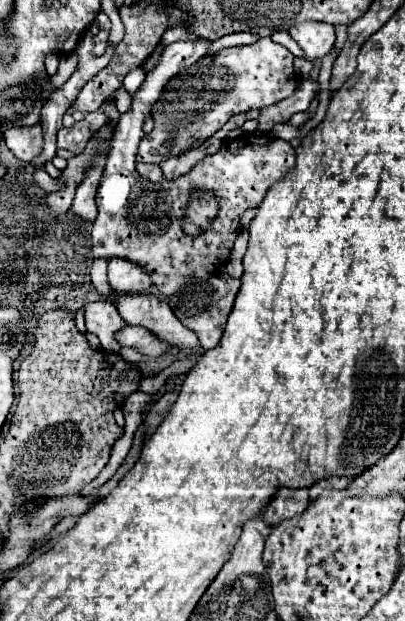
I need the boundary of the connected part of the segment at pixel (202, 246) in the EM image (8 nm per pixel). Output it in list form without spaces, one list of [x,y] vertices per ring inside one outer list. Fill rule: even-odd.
[[[197,39],[177,41],[163,49],[159,65],[147,73],[143,87],[133,95],[131,111],[121,115],[97,191],[99,215],[91,231],[93,257],[123,257],[145,267],[153,279],[153,285],[163,295],[173,295],[187,283],[197,283],[219,273],[229,261],[233,243],[241,231],[241,215],[251,207],[259,207],[269,187],[281,181],[281,177],[285,177],[285,173],[289,173],[289,169],[295,165],[295,149],[291,143],[269,133],[245,133],[243,137],[233,139],[233,143],[223,145],[219,153],[207,155],[187,175],[175,181],[151,183],[135,171],[137,143],[143,139],[143,119],[151,115],[151,107],[163,93],[165,83],[177,73],[189,69],[209,51],[209,47],[211,41]],[[195,189],[205,189],[219,197],[219,215],[205,233],[199,237],[189,237],[181,231],[181,219]]]

